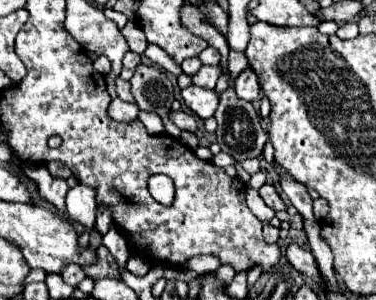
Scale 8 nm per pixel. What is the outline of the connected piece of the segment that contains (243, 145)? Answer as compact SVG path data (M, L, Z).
M233 87L219 95L217 143L223 153L235 157L239 163L249 157L259 157L265 145L265 131L261 119L251 103L237 99Z

